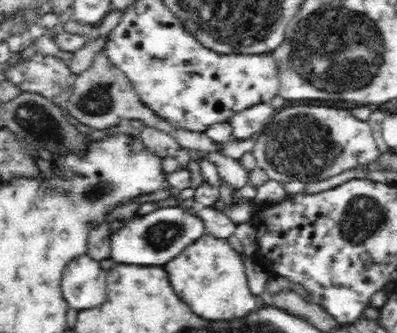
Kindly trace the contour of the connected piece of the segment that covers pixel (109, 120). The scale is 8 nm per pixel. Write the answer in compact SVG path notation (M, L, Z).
M102 51L95 54L93 64L88 70L77 75L72 90L67 109L72 117L76 117L80 123L88 125L91 129L108 129L108 127L116 127L124 119L138 119L138 121L142 121L143 125L170 135L178 144L198 156L214 152L220 153L220 144L224 144L212 141L206 132L180 129L158 116L153 109L141 102L135 93L132 82L120 69L110 64L110 60L102 54Z

